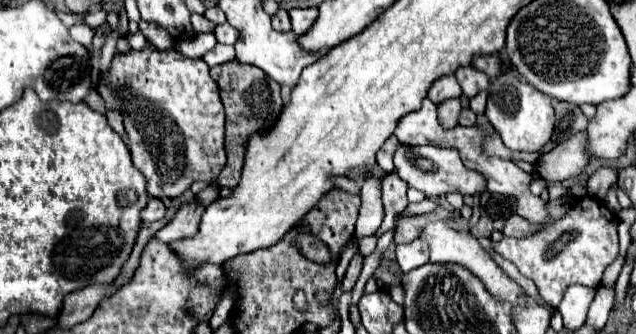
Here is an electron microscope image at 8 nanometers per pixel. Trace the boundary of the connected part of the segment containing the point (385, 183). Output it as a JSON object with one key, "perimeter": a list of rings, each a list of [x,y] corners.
{"perimeter":[[[394,172],[382,176],[382,200],[384,204],[384,218],[378,229],[378,236],[384,234],[386,230],[394,228],[394,212],[402,210],[408,206],[406,200],[406,190],[408,184],[402,182]]]}

